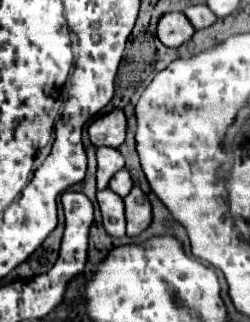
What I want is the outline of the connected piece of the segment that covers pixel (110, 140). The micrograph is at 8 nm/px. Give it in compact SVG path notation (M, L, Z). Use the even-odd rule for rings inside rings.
M117 108L95 118L87 128L91 144L95 148L99 148L99 146L119 148L125 142L125 130L127 130L127 118Z

